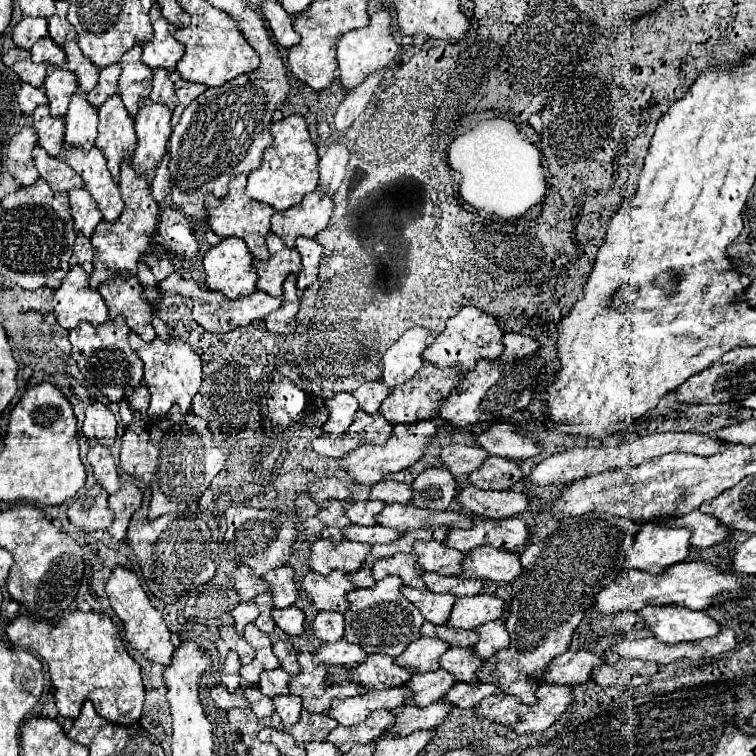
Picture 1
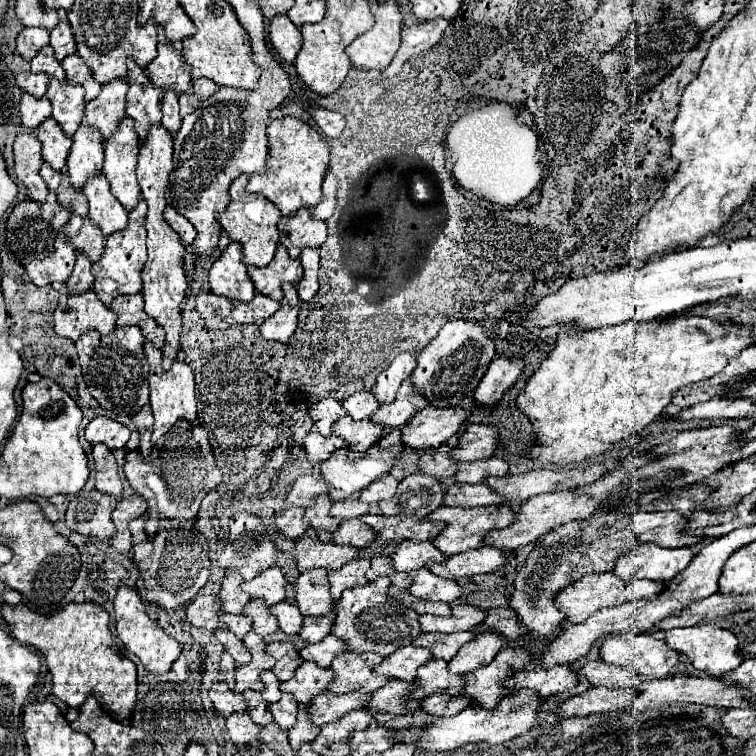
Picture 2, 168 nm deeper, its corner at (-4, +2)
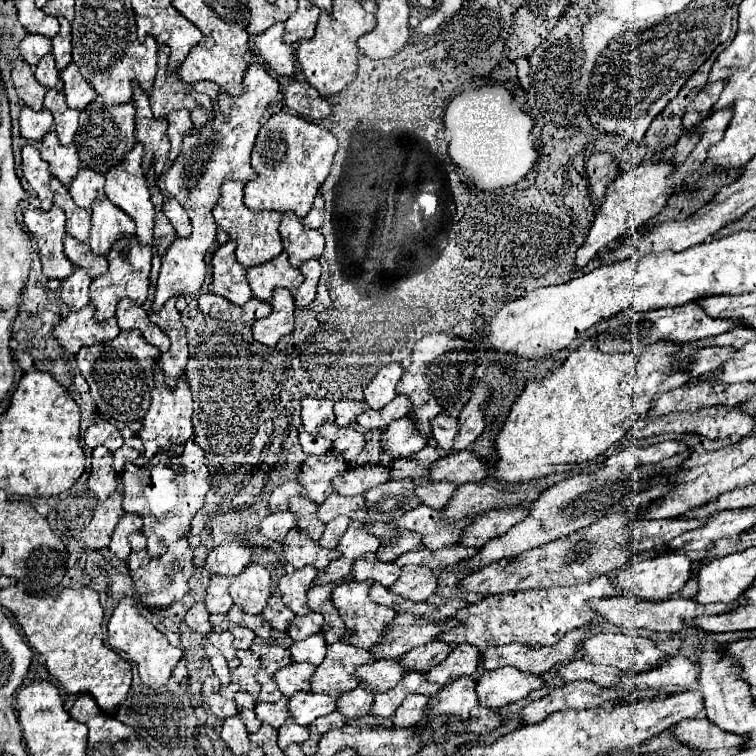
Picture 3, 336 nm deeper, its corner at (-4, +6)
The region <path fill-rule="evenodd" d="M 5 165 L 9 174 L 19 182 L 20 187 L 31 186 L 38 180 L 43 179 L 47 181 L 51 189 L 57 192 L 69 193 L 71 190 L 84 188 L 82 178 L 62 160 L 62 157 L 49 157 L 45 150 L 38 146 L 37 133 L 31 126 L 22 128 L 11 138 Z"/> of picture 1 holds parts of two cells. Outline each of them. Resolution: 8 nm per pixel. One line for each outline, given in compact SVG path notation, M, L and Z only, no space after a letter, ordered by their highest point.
M31 126L22 128L9 142L5 165L20 187L31 186L40 180L32 157L35 145L38 145L37 133Z
M35 145L32 157L40 179L47 181L51 189L69 193L71 190L84 188L82 178L62 160L62 157L49 157L38 145Z

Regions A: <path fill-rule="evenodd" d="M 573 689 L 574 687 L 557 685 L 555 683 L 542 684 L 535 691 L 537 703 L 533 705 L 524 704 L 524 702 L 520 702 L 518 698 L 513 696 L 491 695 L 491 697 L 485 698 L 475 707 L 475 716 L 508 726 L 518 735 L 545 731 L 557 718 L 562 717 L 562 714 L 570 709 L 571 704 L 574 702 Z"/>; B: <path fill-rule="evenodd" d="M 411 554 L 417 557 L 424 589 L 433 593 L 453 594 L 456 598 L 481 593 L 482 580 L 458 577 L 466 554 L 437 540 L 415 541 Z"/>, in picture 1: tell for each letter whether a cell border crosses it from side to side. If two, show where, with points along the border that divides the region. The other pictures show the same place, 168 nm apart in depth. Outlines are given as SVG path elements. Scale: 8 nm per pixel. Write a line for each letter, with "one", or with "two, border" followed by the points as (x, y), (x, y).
A: one
B: two, border (422, 571), (431, 571), (444, 575), (454, 574), (456, 576)

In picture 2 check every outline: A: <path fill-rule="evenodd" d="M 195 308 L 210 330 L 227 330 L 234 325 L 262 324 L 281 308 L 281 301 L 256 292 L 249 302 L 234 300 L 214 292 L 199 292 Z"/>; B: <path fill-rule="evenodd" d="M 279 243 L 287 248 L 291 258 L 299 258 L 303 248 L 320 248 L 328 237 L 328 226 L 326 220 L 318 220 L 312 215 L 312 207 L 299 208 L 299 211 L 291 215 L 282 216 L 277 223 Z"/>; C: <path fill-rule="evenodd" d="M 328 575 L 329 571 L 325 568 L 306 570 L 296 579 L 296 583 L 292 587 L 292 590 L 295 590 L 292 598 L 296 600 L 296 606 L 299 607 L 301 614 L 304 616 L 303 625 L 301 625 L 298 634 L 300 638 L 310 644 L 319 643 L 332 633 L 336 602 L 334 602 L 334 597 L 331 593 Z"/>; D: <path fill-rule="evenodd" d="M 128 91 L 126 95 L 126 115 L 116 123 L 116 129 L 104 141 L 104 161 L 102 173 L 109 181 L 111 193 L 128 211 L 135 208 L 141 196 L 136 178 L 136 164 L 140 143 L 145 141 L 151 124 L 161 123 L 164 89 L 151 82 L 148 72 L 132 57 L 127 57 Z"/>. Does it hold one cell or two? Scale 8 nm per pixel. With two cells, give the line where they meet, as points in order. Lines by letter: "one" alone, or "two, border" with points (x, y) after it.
A: one
B: one
C: two, border (333, 616), (320, 614), (306, 615), (304, 617)
D: two, border (126, 115), (132, 120), (133, 127), (141, 141)

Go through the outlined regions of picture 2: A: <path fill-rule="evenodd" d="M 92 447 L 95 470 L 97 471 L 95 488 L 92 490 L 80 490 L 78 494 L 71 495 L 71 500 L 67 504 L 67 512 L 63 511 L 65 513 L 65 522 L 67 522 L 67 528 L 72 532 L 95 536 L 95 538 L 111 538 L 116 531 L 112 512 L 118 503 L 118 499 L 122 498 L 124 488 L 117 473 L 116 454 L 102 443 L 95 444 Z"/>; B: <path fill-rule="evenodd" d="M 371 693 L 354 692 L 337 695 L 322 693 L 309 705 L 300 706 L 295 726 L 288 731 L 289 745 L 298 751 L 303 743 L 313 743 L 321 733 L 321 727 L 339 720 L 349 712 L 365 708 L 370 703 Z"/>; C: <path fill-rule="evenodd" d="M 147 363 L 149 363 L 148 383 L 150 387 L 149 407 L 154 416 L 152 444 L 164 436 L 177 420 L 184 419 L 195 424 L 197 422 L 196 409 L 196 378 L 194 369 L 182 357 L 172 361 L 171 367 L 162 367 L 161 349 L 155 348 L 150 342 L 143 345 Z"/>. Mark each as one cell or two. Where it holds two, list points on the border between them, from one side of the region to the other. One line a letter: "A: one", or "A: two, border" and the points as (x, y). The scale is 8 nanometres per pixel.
A: two, border (95, 489), (107, 493), (118, 498)
B: two, border (306, 706), (310, 719), (319, 727)
C: one

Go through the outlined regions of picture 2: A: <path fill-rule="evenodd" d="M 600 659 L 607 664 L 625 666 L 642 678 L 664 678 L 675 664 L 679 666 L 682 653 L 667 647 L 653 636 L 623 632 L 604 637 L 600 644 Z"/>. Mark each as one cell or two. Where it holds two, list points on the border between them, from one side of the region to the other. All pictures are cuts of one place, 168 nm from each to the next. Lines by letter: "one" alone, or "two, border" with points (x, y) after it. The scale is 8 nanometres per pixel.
A: one

